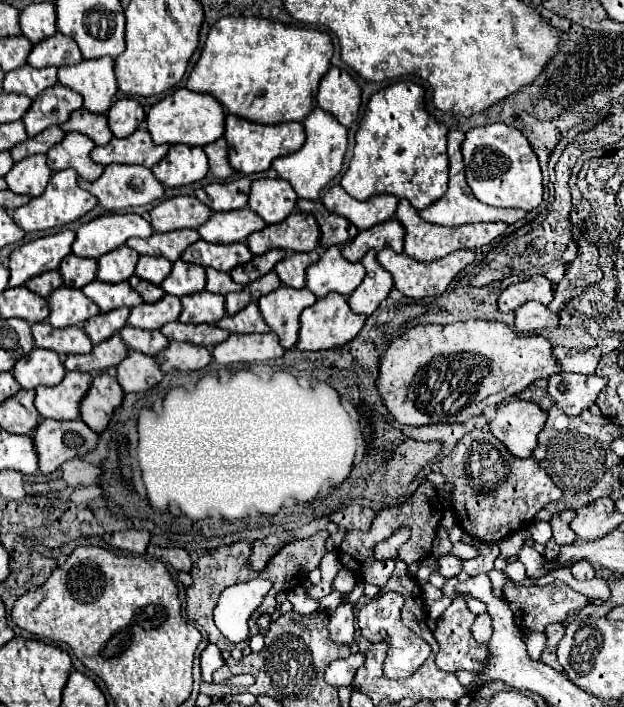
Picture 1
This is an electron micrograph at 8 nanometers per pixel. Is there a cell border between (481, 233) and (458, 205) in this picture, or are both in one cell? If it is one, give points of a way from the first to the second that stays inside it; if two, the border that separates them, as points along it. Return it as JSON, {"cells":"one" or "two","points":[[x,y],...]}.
{"cells":"two","points":[[418,211],[418,214],[426,222],[439,224],[440,226],[456,227],[471,223],[501,221],[509,225]]}

